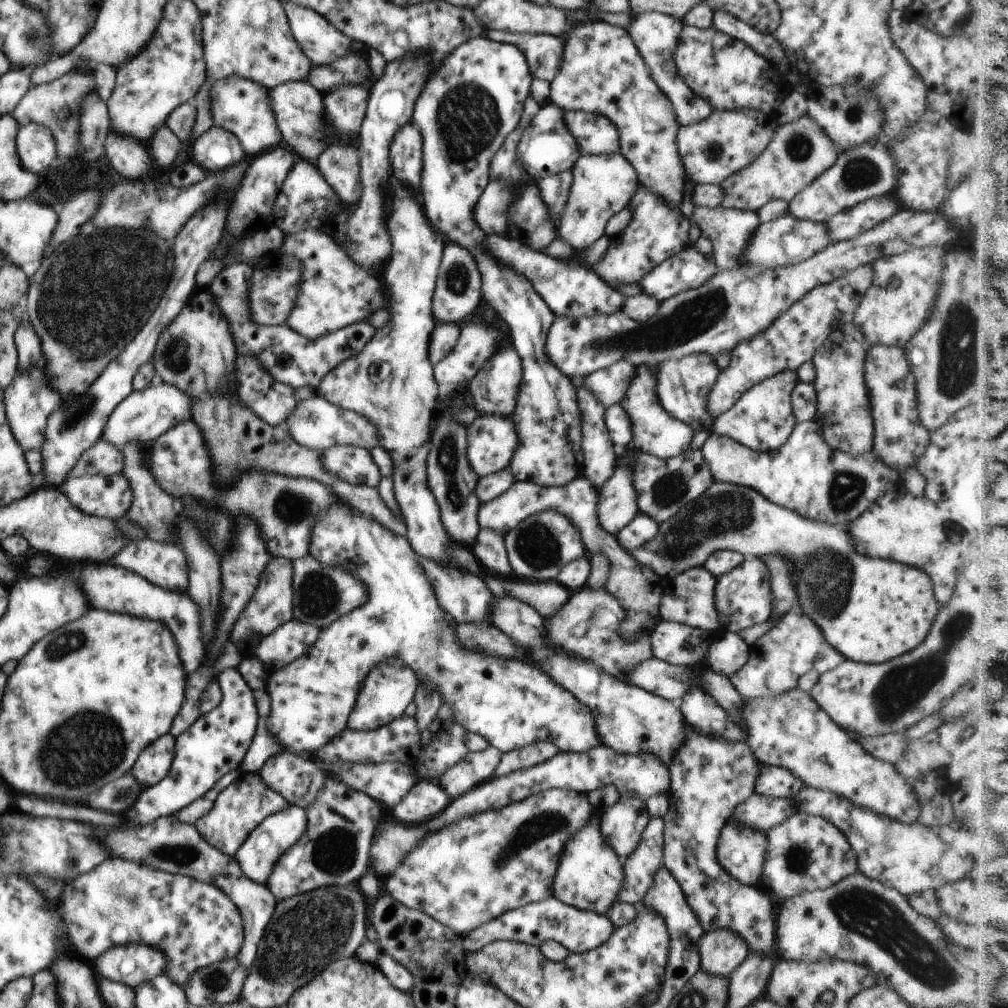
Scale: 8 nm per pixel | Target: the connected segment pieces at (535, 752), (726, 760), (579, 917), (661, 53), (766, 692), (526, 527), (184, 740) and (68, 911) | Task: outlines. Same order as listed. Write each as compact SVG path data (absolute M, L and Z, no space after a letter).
M542 741L507 753L503 752L501 763L496 767L494 777L503 777L520 769L539 765L551 759L558 751L554 743Z
M692 730L686 734L686 744L678 750L670 766L672 784L670 792L667 793L667 796L670 796L670 808L663 816L665 841L662 862L678 881L688 906L695 912L706 933L718 929L731 930L746 941L750 953L772 957L770 950L774 946L776 932L772 918L772 902L766 896L768 892L761 886L748 886L736 881L722 868L716 854L720 831L732 818L736 807L755 793L755 782L762 769L760 762L746 744L744 741L742 744L728 744L724 740L700 736Z
M548 897L540 902L530 903L514 910L506 911L494 920L470 931L464 938L465 954L480 950L492 941L516 941L539 947L544 941L555 940L562 943L570 954L592 951L606 942L615 931L614 923L608 915L583 911L567 905L556 897Z
M658 11L632 13L632 16L633 19L627 26L627 34L631 36L640 56L647 64L651 77L672 102L679 124L691 125L710 116L714 110L713 106L710 106L706 100L702 100L694 92L690 92L690 88L684 84L684 79L679 75L674 64L673 56L684 22Z
M802 610L786 613L749 649L747 663L729 677L743 699L772 698L798 687L798 680L814 666L820 645L826 641L821 628Z
M554 509L543 510L526 517L503 537L512 577L524 581L556 581L558 573L566 564L588 556L579 528L576 528L565 514Z
M238 669L219 672L217 681L223 694L220 704L200 715L187 731L175 738L175 757L170 772L158 784L143 789L137 801L124 812L128 825L147 825L160 817L172 817L214 788L224 774L240 769L257 731L259 716L255 696Z
M108 857L90 872L64 884L59 898L59 914L75 954L80 952L84 960L92 963L118 944L148 945L167 957L162 974L181 987L199 968L234 958L245 939L241 912L220 888L192 877L153 869L151 865L133 860Z

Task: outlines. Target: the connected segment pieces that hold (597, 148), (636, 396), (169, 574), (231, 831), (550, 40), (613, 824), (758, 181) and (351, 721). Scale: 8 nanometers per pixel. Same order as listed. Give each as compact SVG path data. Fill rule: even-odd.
M564 111L563 120L569 133L576 139L581 155L620 153L619 132L616 125L608 120L608 117L586 111Z
M638 365L635 367L635 375L627 388L620 404L627 412L631 420L632 440L630 447L640 453L648 453L662 460L682 454L692 448L694 432L691 426L673 417L664 410L656 394L657 372L656 365Z
M136 538L126 545L108 564L114 564L144 577L148 582L168 589L184 593L189 585L189 568L182 550L172 543L161 543L148 538Z
M241 772L240 776L218 795L213 809L194 825L208 844L234 857L248 835L266 817L284 810L288 805L289 802L283 796L264 784L259 773Z
M498 29L486 30L484 34L492 40L517 46L524 53L534 79L551 83L558 74L564 56L562 37L540 33L513 33Z
M620 796L614 806L600 812L601 833L610 848L624 862L637 849L651 819L647 803L634 796Z
M808 115L797 122L779 126L770 144L750 166L721 182L720 186L723 188L721 205L729 209L757 212L771 200L780 199L789 203L836 162L838 152L824 129Z
M388 659L366 675L356 706L348 717L348 729L353 731L373 731L404 714L410 702L414 700L415 690L419 687L419 678L404 661Z

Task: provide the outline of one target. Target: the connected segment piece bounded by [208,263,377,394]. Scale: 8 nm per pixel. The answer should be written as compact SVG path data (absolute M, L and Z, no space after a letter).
M234 263L222 269L209 284L218 310L227 320L232 340L238 348L238 354L256 356L261 366L276 381L291 386L310 386L316 394L321 380L333 368L349 358L362 352L365 344L376 334L377 329L370 321L360 321L344 328L335 330L316 339L309 339L299 332L293 331L288 325L264 326L253 323L249 288L252 282L254 267L244 263Z

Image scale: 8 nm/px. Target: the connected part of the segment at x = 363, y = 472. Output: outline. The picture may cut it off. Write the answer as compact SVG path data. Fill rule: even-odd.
M334 445L320 451L323 469L351 485L376 489L381 479L370 451L350 445Z

